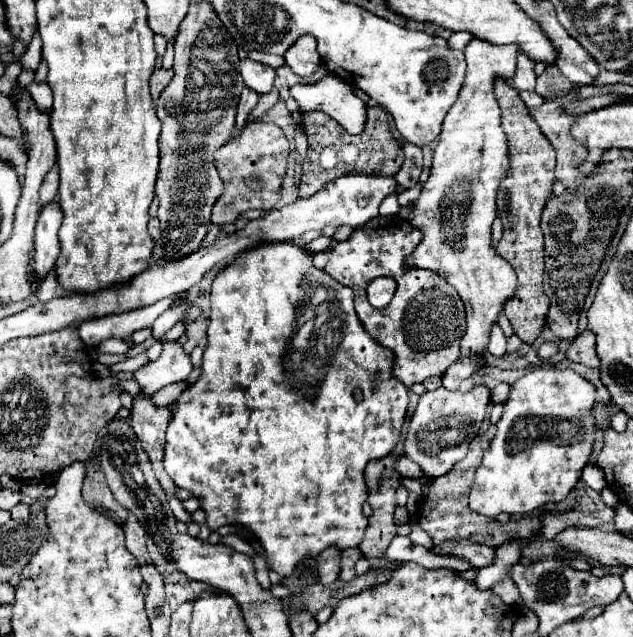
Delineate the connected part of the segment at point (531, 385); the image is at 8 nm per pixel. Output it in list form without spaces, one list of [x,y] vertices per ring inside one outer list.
[[[533,369],[511,385],[503,415],[497,423],[497,433],[483,455],[483,463],[475,473],[469,493],[469,507],[485,517],[499,513],[533,513],[549,503],[563,501],[577,485],[583,467],[589,461],[595,445],[595,385],[573,369]]]

